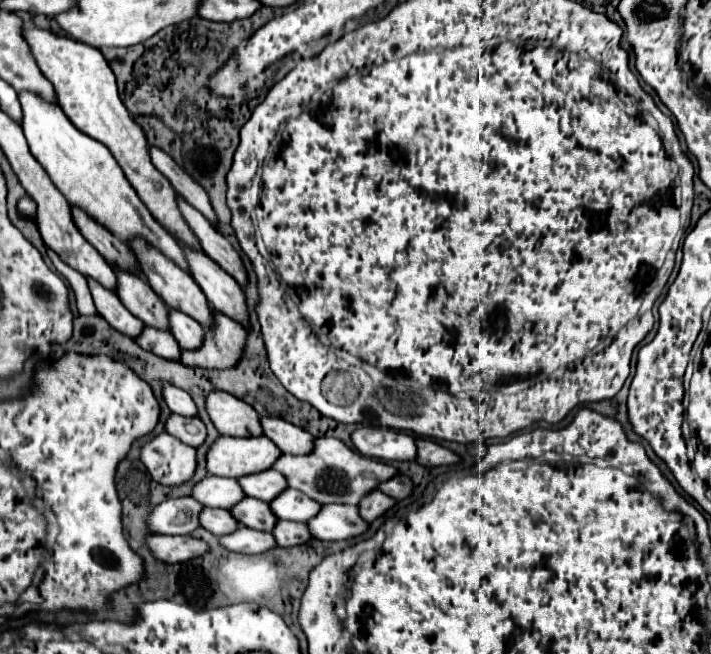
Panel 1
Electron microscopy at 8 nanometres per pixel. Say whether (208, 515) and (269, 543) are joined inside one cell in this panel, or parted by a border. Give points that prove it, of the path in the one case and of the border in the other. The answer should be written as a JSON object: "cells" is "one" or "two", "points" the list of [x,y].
{"cells":"two","points":[[219,537],[220,535],[232,534],[235,530],[238,530],[238,527],[240,525]]}

